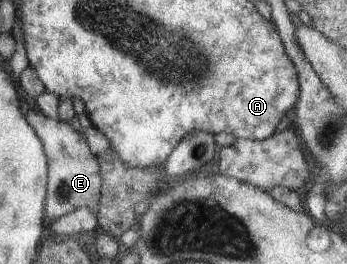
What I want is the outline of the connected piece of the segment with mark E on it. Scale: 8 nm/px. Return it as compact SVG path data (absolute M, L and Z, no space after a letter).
M28 110L24 119L41 141L47 159L47 192L44 215L50 221L57 220L80 208L88 208L94 215L99 212L99 199L103 184L100 164L90 152L83 130L75 124L50 119L42 112Z

